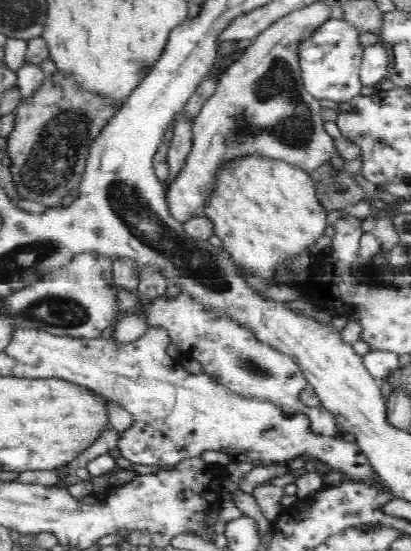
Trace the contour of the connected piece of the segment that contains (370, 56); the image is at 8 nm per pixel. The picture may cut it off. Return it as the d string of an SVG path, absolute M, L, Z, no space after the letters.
M383 42L367 45L360 66L361 82L364 86L376 86L389 72L389 47Z

